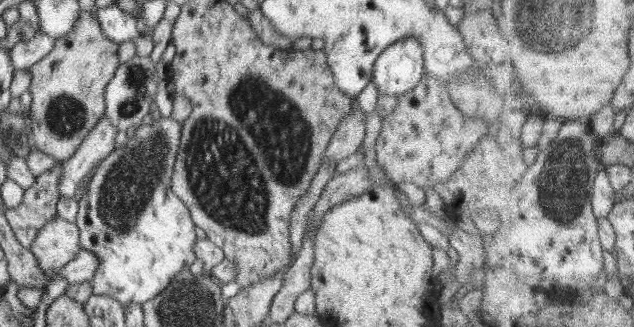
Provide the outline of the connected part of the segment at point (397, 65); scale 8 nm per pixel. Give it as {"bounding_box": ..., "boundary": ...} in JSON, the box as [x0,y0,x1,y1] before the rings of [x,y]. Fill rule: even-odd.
{"bounding_box":[372,36,424,96],"boundary":[[[409,36],[388,45],[375,60],[372,80],[379,94],[400,96],[422,79],[424,46],[419,38]]]}

